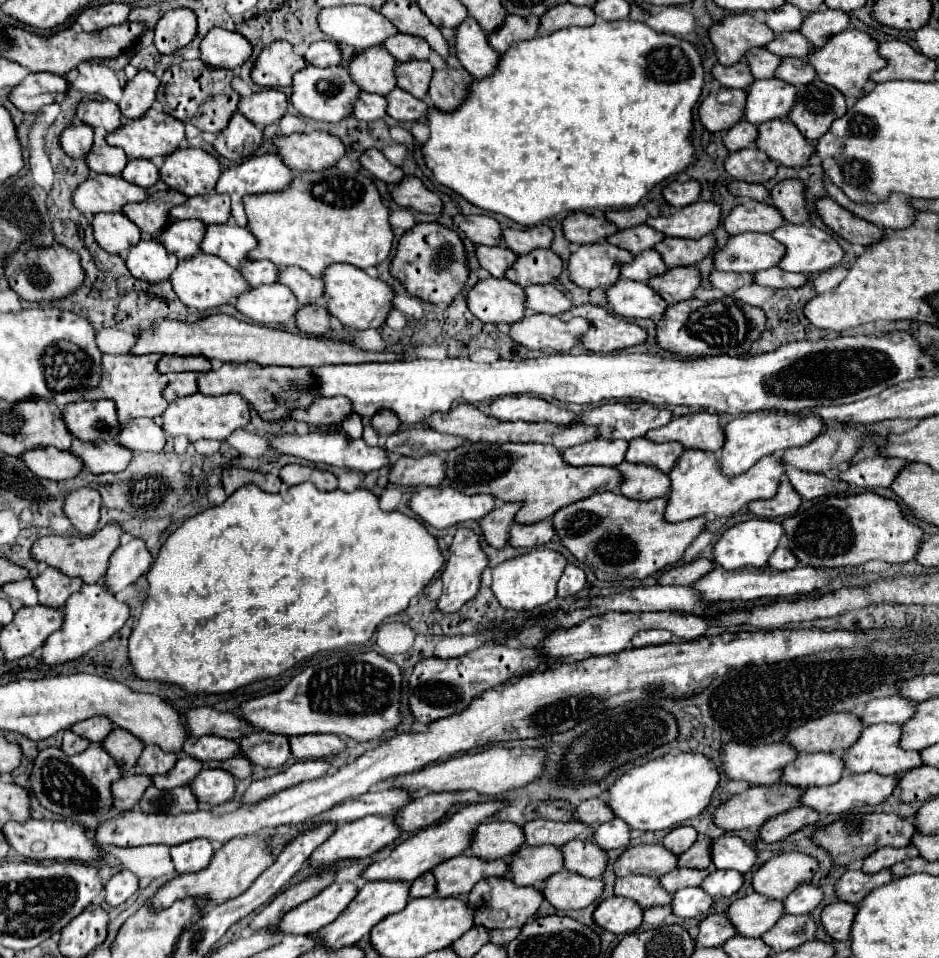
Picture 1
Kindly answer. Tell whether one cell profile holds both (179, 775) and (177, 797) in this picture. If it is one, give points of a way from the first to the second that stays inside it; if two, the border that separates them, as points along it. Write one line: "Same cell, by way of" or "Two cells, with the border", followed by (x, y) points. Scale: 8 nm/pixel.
Two cells, with the border (153, 785), (156, 786), (156, 788), (162, 790), (171, 790), (172, 788), (187, 785)

